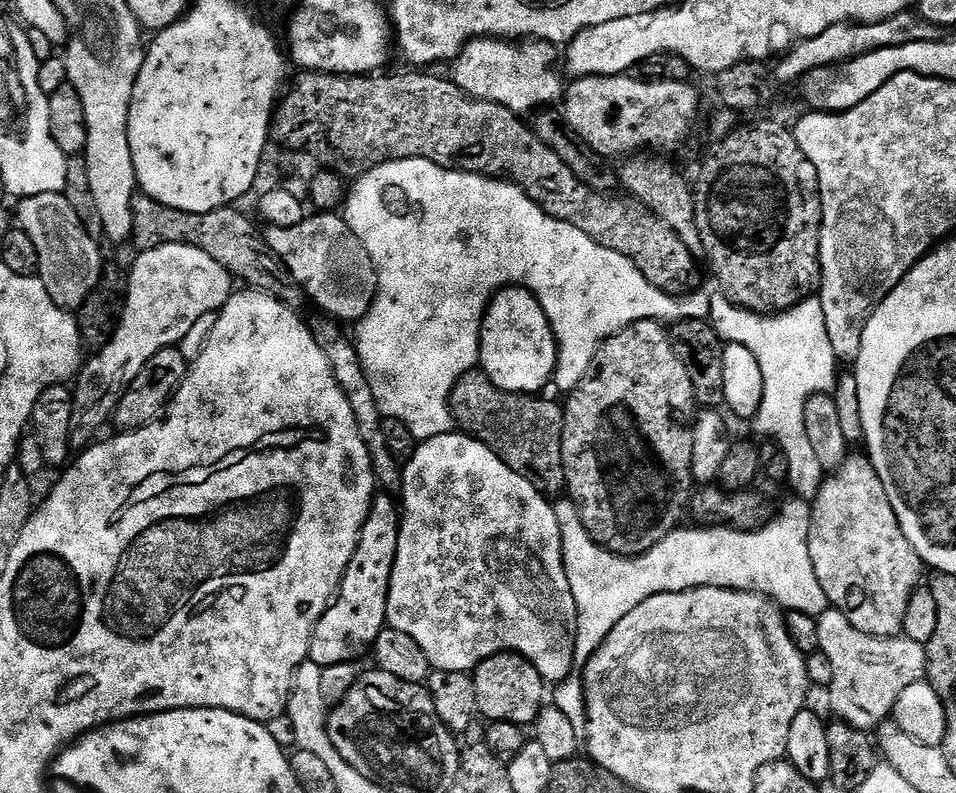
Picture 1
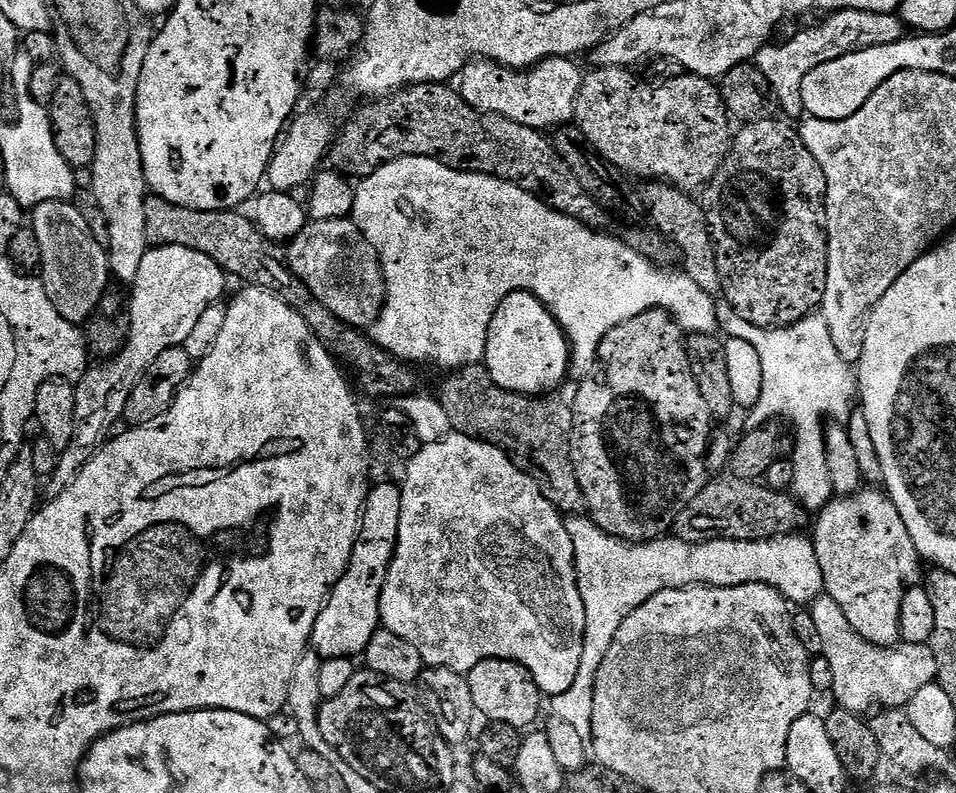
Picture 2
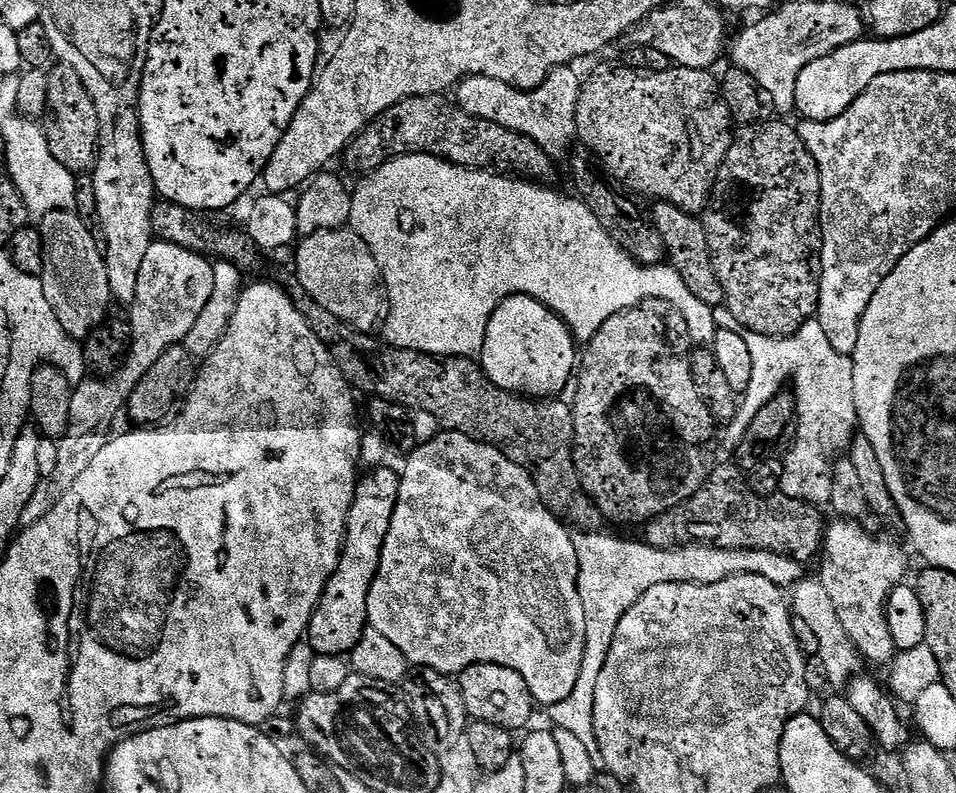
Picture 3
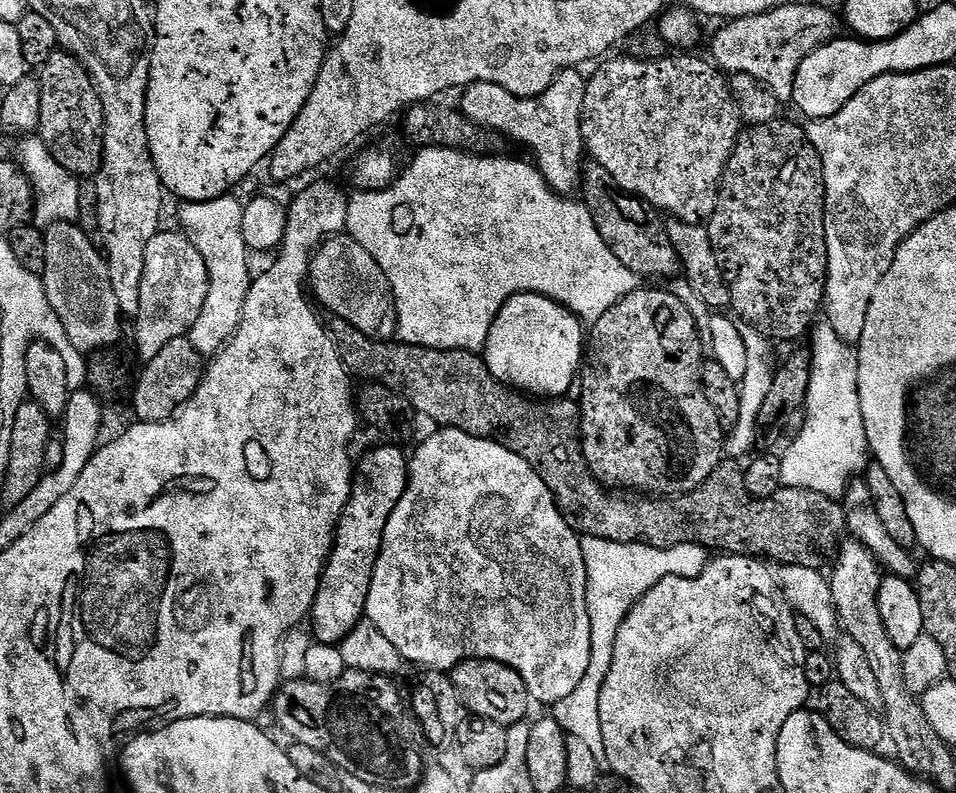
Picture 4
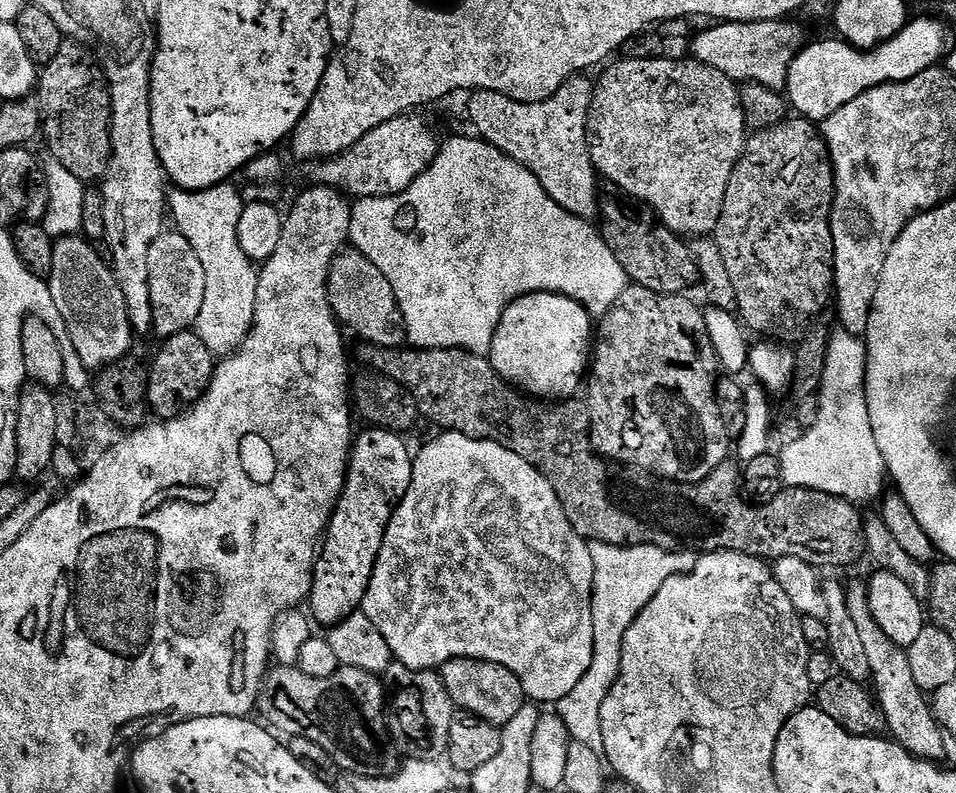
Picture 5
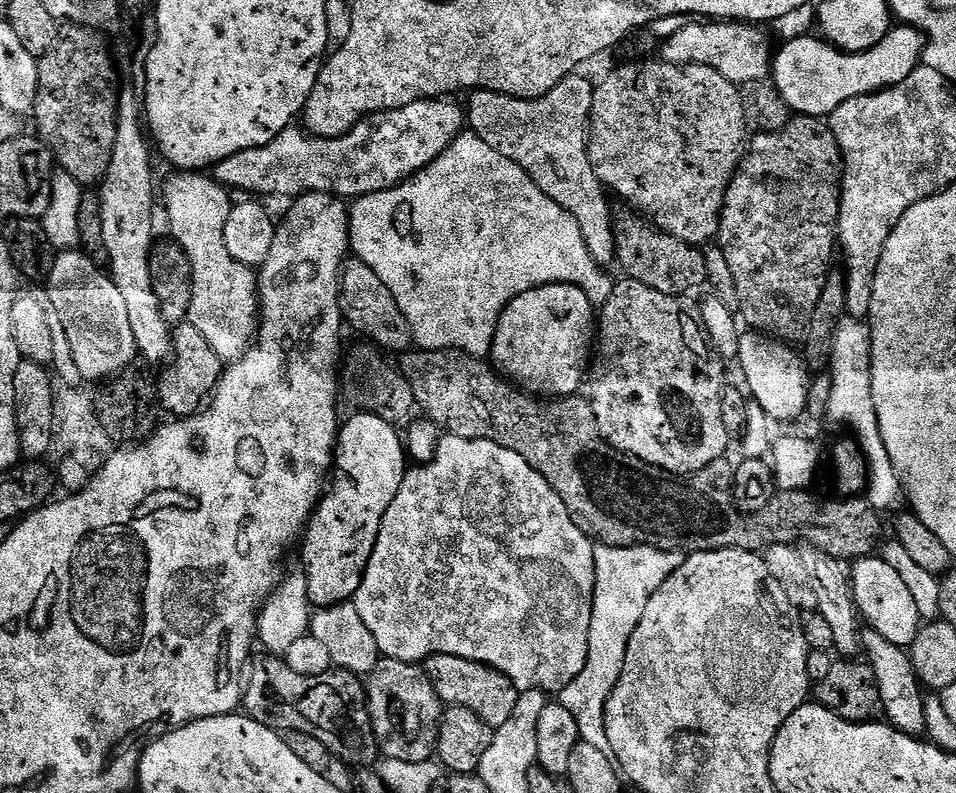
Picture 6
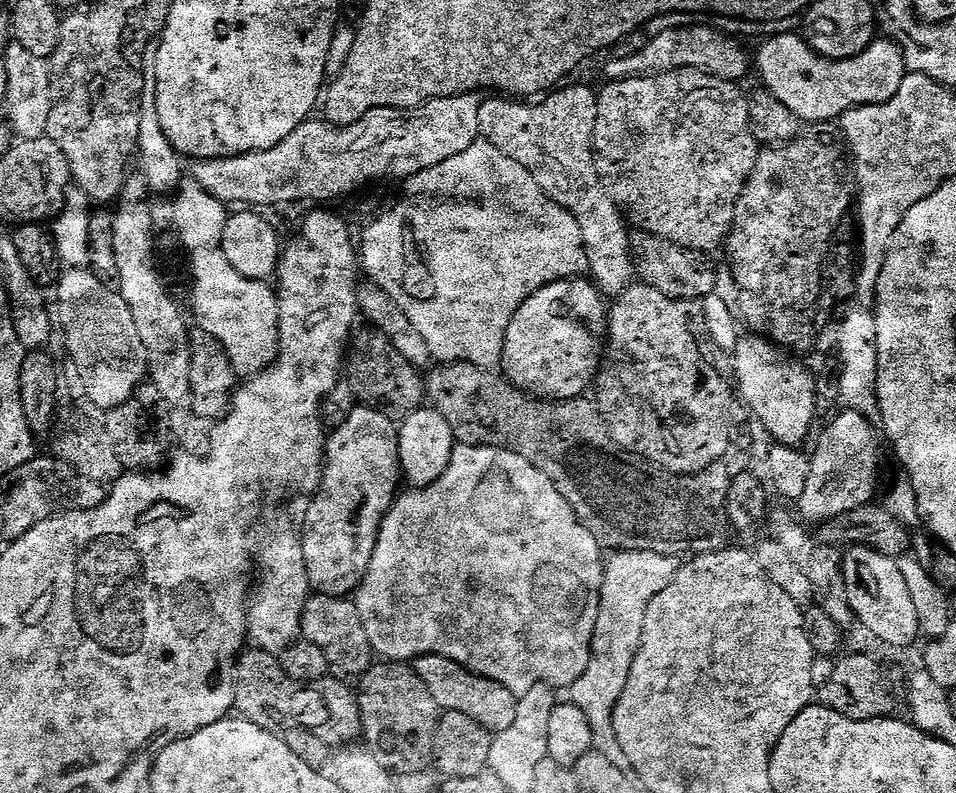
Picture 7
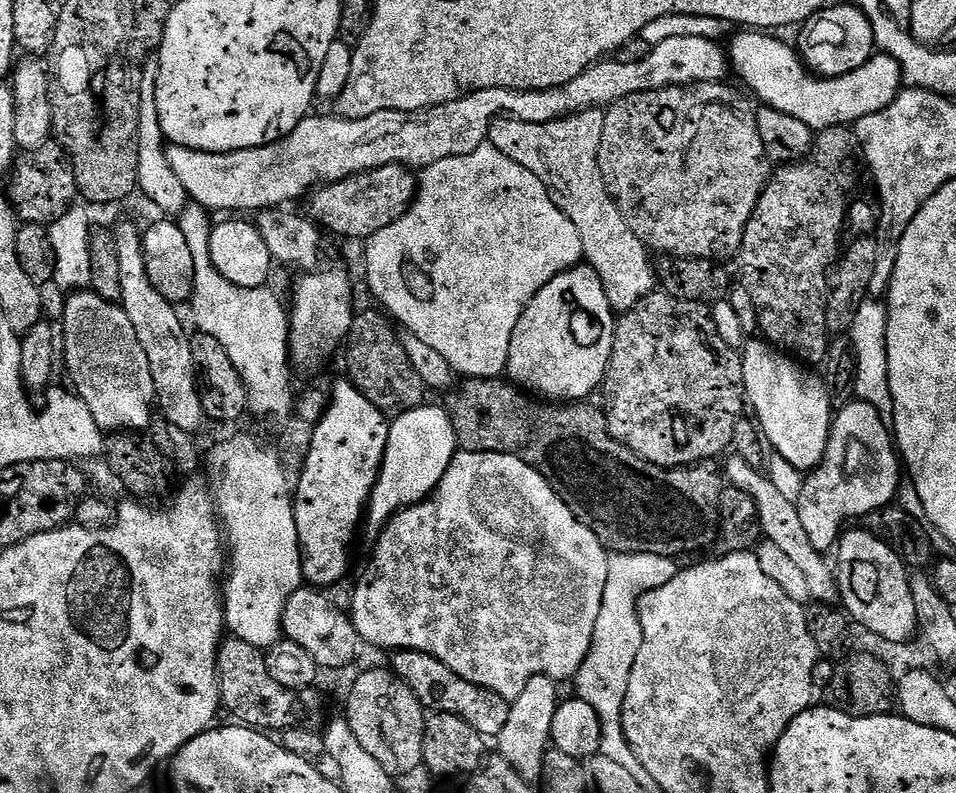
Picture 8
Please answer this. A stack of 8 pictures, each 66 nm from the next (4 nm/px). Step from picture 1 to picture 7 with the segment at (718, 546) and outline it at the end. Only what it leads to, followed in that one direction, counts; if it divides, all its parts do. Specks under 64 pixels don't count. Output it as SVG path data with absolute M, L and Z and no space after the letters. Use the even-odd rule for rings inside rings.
M614 552L604 561L604 585L592 639L592 657L582 678L572 684L570 700L586 714L586 722L590 722L593 749L610 758L623 772L631 773L632 766L618 742L618 734L614 734L614 710L618 698L622 698L622 690L626 690L626 678L630 678L630 666L634 666L642 642L642 626L649 616L650 602L674 582L681 566L681 557L653 552Z

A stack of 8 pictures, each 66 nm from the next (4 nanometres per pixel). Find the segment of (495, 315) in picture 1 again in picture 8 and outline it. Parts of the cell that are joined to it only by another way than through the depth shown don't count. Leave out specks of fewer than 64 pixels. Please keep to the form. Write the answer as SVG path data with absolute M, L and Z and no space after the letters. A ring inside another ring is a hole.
M581 262L558 274L534 294L522 318L518 318L518 326L514 326L507 379L552 402L587 401L588 395L603 385L614 346L617 319L610 298L606 298L602 278L598 278L587 263Z

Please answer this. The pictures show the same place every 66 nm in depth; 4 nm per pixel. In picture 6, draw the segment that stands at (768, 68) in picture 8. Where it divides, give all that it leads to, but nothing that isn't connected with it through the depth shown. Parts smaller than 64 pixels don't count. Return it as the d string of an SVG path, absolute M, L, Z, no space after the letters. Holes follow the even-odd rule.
M907 26L893 27L886 38L882 38L882 42L878 42L878 46L869 52L842 52L827 40L813 36L796 36L789 44L781 48L779 45L772 61L770 76L793 113L821 118L831 117L832 112L842 106L842 102L859 96L870 96L873 92L883 92L885 88L893 88L895 84L910 78L913 70L921 67L926 43L925 37L917 29Z

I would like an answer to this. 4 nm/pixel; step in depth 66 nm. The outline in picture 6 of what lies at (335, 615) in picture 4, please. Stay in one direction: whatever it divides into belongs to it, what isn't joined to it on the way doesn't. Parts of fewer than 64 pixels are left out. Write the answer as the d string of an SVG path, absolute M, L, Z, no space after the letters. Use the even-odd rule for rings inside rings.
M369 412L352 415L356 416L350 417L349 420L345 419L338 433L334 475L331 477L330 487L325 491L302 536L305 564L302 571L308 587L308 600L311 607L316 610L335 608L337 604L349 603L355 597L366 566L374 554L382 518L386 518L386 510L390 510L390 502L398 498L398 490L402 490L404 474L410 467L406 459L405 441L394 425L390 422L382 422L382 418L371 416Z

